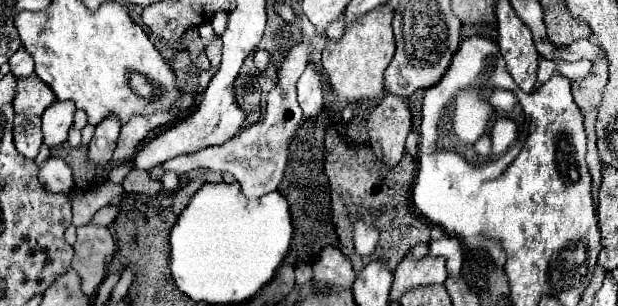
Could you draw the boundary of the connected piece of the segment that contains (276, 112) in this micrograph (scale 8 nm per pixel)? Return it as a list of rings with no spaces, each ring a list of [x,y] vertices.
[[[299,44],[297,48],[291,48],[287,60],[283,62],[283,66],[279,70],[279,82],[267,96],[267,110],[265,110],[263,120],[245,128],[237,138],[229,140],[223,146],[213,146],[213,148],[205,148],[205,150],[199,150],[195,154],[189,154],[189,156],[171,158],[169,162],[163,164],[163,168],[177,170],[177,174],[197,170],[197,168],[207,168],[207,170],[213,170],[219,174],[223,174],[223,172],[231,174],[231,166],[235,166],[233,176],[241,184],[241,190],[245,192],[247,198],[261,198],[261,196],[277,190],[277,186],[283,178],[285,164],[287,164],[289,140],[291,140],[293,132],[297,130],[297,124],[303,118],[303,112],[299,108],[299,102],[297,102],[297,94],[295,94],[295,84],[301,76],[301,70],[309,62],[311,50],[313,48],[307,44]]]

